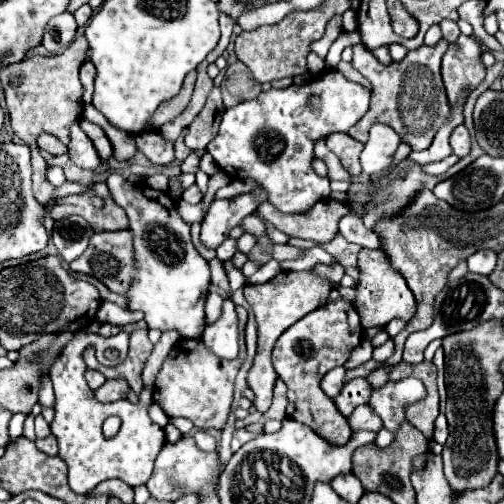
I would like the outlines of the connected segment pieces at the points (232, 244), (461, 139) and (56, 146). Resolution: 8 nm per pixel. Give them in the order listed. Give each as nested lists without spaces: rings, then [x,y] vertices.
[[[227,238],[227,240],[217,248],[217,258],[219,258],[221,262],[227,262],[227,260],[233,258],[235,252],[237,252],[237,240]]]
[[[463,124],[459,128],[455,128],[455,132],[451,134],[451,148],[453,148],[453,154],[459,158],[465,158],[469,154],[471,138],[469,138],[469,132]]]
[[[43,132],[43,134],[37,138],[37,144],[39,144],[41,150],[45,150],[45,152],[49,152],[49,154],[53,154],[53,156],[61,156],[61,154],[67,152],[67,146],[61,144],[53,134],[47,134],[47,132]]]

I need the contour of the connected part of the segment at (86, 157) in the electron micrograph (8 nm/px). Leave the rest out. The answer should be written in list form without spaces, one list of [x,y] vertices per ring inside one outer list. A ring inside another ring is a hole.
[[[75,122],[71,126],[71,142],[69,142],[69,156],[71,160],[87,170],[93,170],[95,166],[101,164],[101,158],[93,146],[93,142],[89,140],[89,136],[81,130],[79,122]]]

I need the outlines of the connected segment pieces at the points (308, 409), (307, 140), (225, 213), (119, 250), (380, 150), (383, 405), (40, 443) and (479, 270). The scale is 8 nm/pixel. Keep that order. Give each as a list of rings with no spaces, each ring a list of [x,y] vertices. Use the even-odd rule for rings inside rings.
[[[333,288],[327,306],[307,314],[297,324],[287,328],[279,336],[273,348],[273,368],[287,386],[287,400],[289,400],[287,418],[293,418],[309,426],[315,434],[319,434],[333,446],[349,442],[351,426],[347,420],[343,420],[333,400],[325,392],[321,392],[319,382],[329,370],[343,366],[349,354],[361,344],[361,340],[363,340],[363,326],[357,310],[353,308],[351,302],[345,302],[341,298],[337,288]]]
[[[327,70],[321,72],[321,78],[313,78],[307,84],[293,84],[283,90],[271,88],[269,92],[261,92],[257,98],[247,100],[243,104],[237,104],[223,114],[223,122],[219,126],[217,136],[207,144],[207,152],[213,156],[217,166],[231,178],[231,180],[243,180],[243,178],[255,178],[261,182],[261,186],[269,192],[271,202],[281,212],[307,212],[315,202],[329,198],[331,186],[329,180],[315,174],[311,162],[315,158],[313,146],[317,140],[327,138],[335,132],[347,132],[369,108],[371,94],[355,82],[349,82],[339,70]],[[317,96],[319,108],[309,106],[309,98]]]
[[[261,190],[259,196],[241,194],[235,196],[233,200],[219,200],[219,198],[213,200],[201,228],[201,242],[209,248],[217,248],[227,238],[231,228],[239,226],[239,222],[245,216],[253,214],[259,208],[259,204],[267,200],[269,196],[265,190]]]
[[[117,230],[93,234],[89,248],[69,266],[73,272],[95,276],[109,290],[123,296],[123,292],[131,286],[131,264],[131,232]]]
[[[375,124],[369,130],[369,140],[361,154],[363,172],[371,176],[371,174],[377,174],[377,172],[389,168],[399,142],[401,142],[401,138],[391,126]]]
[[[405,378],[401,382],[387,382],[383,388],[373,390],[369,404],[381,416],[383,426],[391,432],[397,432],[405,420],[405,406],[417,400],[423,400],[425,386],[421,380]]]
[[[51,434],[51,436],[47,436],[45,440],[35,440],[35,444],[37,444],[37,448],[41,450],[41,452],[45,452],[45,454],[49,454],[49,456],[57,456],[57,438]]]
[[[479,250],[479,252],[475,252],[473,256],[467,258],[467,268],[469,268],[469,272],[489,276],[495,270],[495,262],[497,262],[497,254],[495,252]]]

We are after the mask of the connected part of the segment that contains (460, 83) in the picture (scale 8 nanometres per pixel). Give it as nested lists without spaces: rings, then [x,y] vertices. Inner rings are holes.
[[[459,36],[449,44],[441,63],[441,75],[449,100],[455,100],[463,88],[475,88],[485,78],[481,46],[471,36]]]

